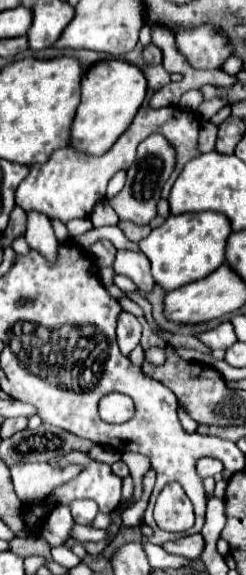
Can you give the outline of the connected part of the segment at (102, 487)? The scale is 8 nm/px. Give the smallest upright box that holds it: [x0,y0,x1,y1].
[23,452,123,530]

